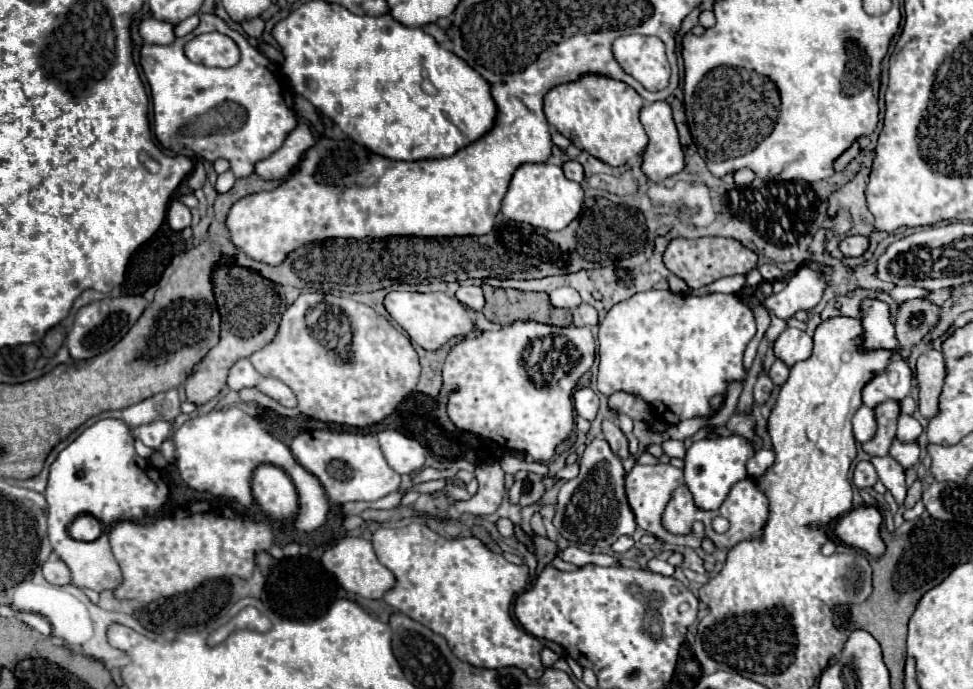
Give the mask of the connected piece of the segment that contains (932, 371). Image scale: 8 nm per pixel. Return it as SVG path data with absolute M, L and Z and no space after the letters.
M933 348L921 354L917 360L915 378L919 384L919 412L925 418L933 418L937 414L937 400L945 378L943 354Z

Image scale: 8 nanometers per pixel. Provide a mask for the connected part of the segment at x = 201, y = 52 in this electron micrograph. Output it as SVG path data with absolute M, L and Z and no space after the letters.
M219 32L199 34L185 44L185 56L197 64L229 68L239 60L237 44Z

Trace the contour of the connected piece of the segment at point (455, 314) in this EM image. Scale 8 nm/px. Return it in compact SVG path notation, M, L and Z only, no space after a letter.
M397 290L397 292L389 292L383 304L391 314L391 318L409 334L409 338L421 348L431 352L439 350L449 340L465 338L469 332L475 330L475 318L471 316L471 312L463 304L459 304L455 298L447 296L445 292L421 294L421 292Z

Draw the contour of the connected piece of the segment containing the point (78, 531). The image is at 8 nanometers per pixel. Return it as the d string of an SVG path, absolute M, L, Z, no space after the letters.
M81 514L69 528L69 534L75 540L95 540L102 532L102 523L89 514Z

